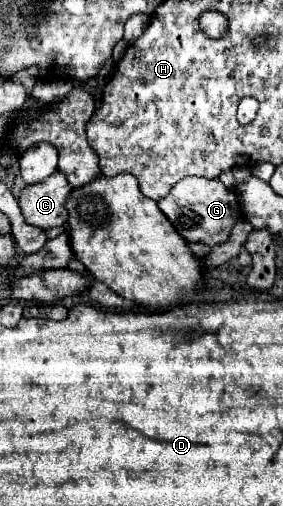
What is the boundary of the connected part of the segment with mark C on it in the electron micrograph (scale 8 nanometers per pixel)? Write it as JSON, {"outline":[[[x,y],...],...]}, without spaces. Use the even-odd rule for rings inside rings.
{"outline":[[[60,170],[50,174],[40,184],[26,186],[18,198],[24,220],[42,230],[52,226],[64,226],[68,220],[66,200],[70,192],[72,188],[66,180],[66,174]]]}

